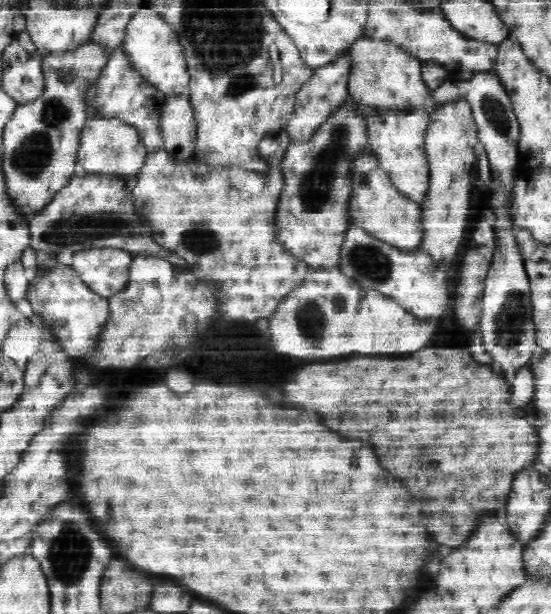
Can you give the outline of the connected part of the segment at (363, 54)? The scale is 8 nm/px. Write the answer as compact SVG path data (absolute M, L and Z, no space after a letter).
M361 37L351 46L353 66L348 82L352 104L401 110L426 109L430 113L438 106L435 88L429 88L422 75L422 61L402 50L395 43Z

